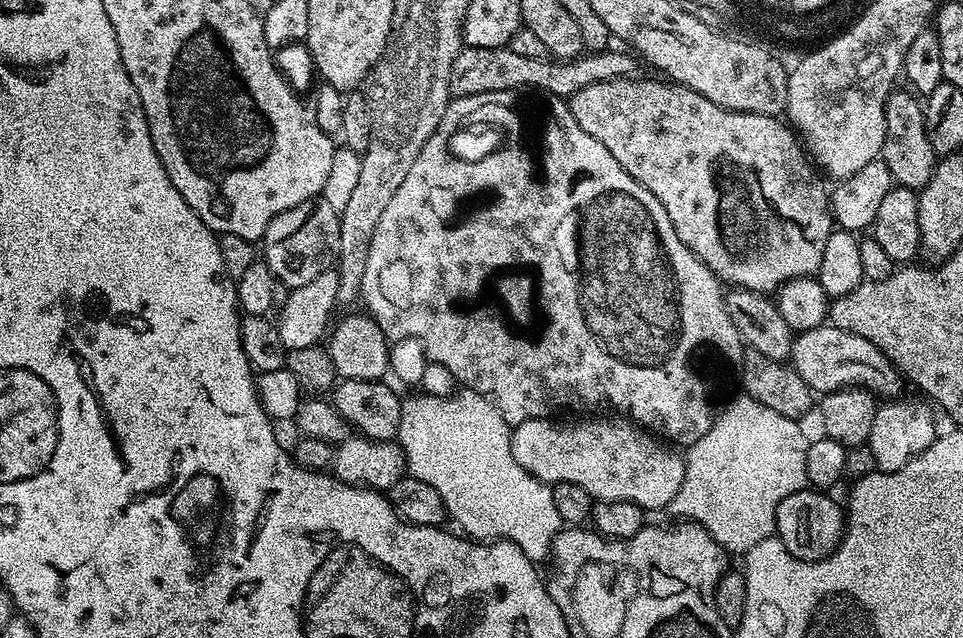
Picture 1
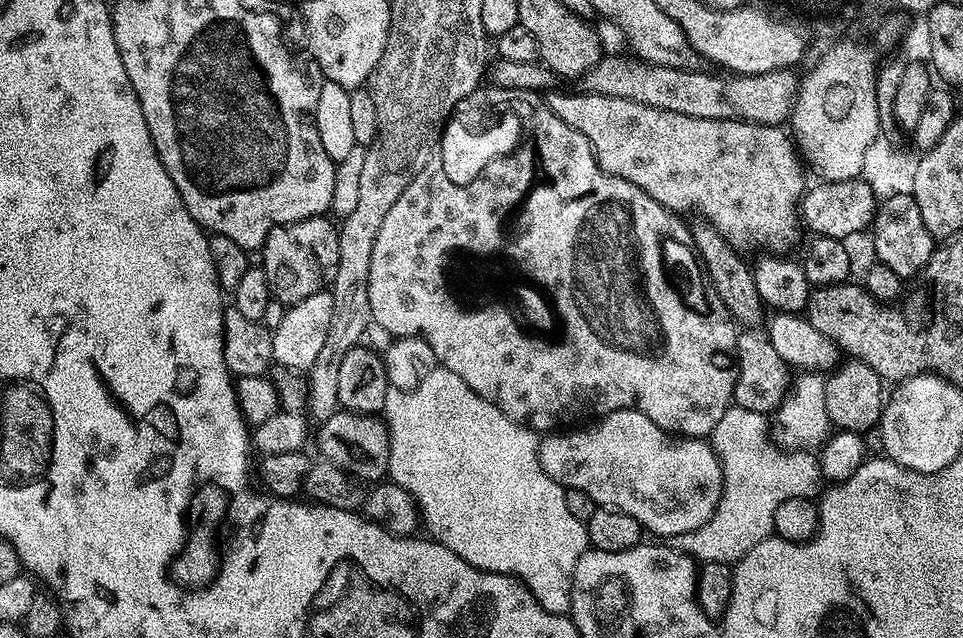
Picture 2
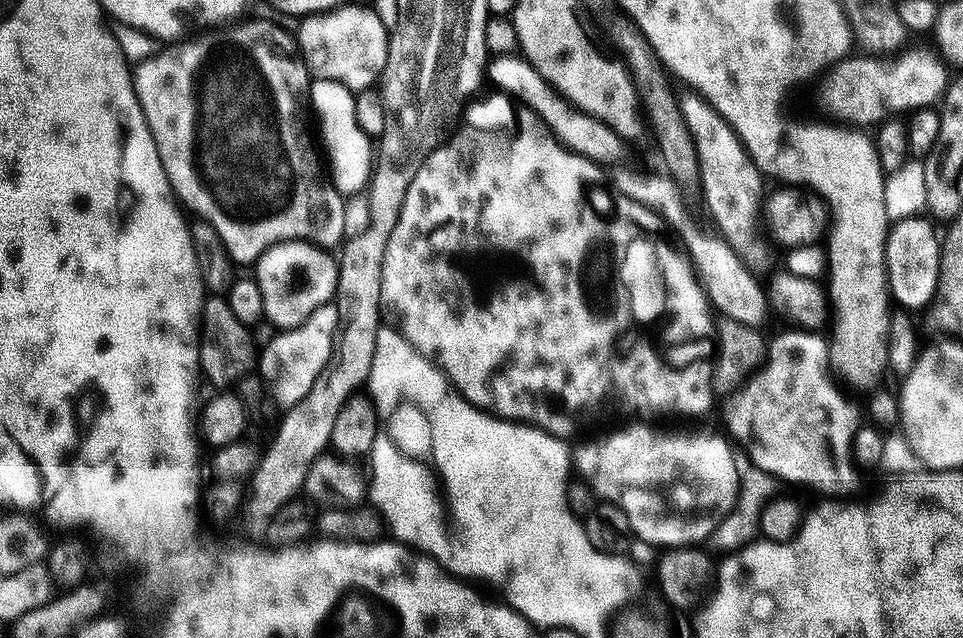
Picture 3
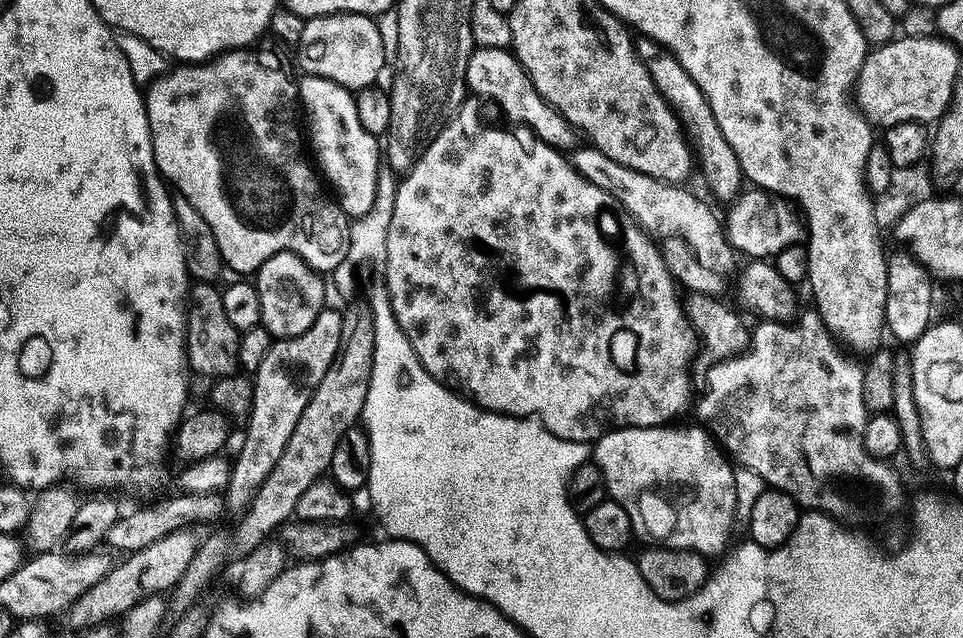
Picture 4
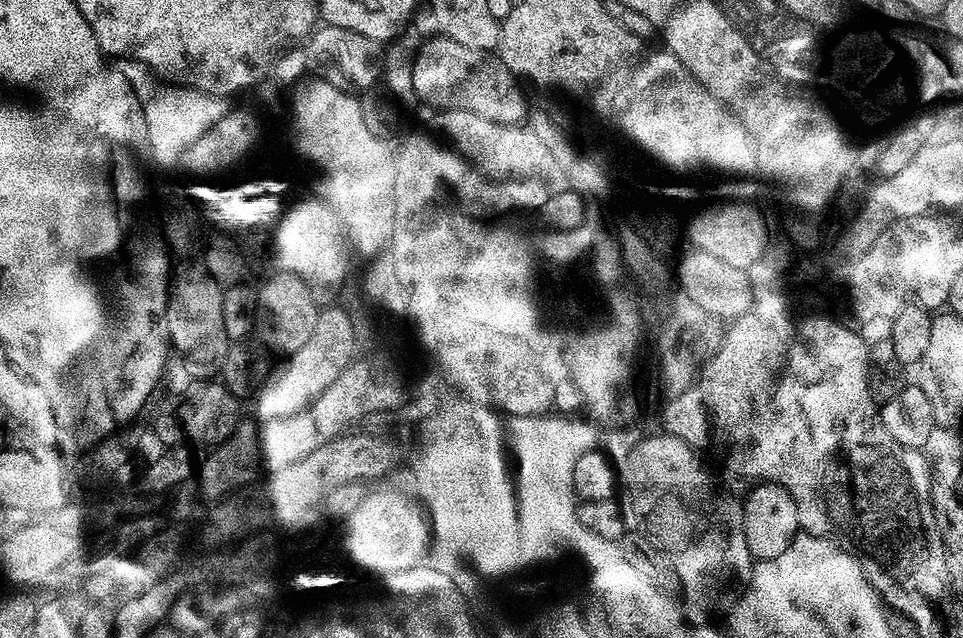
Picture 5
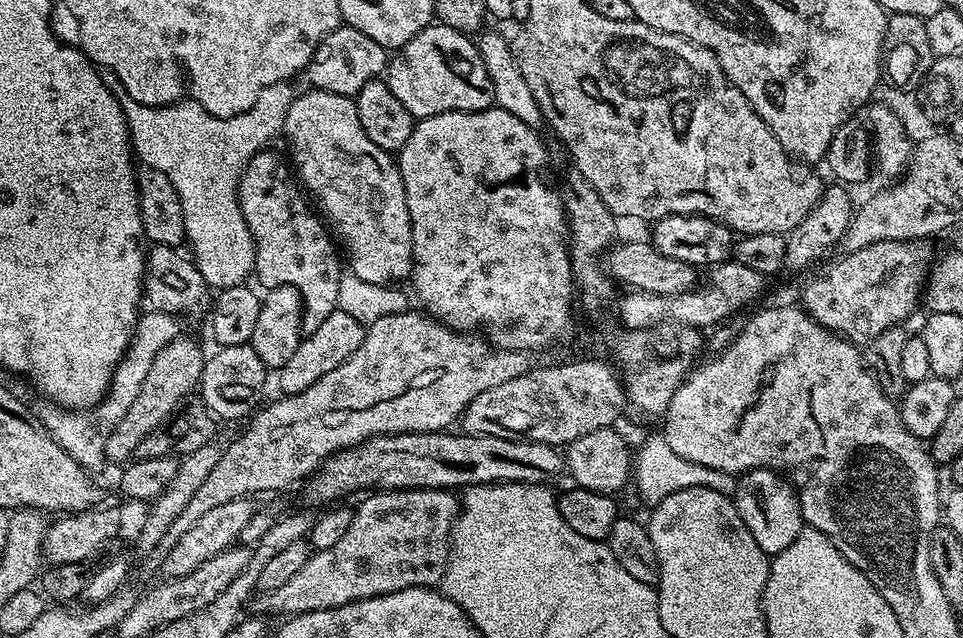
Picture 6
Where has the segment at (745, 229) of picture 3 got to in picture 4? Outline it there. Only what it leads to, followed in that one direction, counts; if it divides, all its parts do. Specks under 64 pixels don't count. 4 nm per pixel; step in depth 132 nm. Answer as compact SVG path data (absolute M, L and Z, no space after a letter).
M637 35L634 41L636 53L643 60L650 78L653 79L654 86L658 88L666 103L676 113L680 123L689 131L692 130L696 140L695 142L693 138L698 155L698 168L704 171L704 176L708 179L709 190L718 199L724 200L723 202L735 200L742 191L740 163L734 150L730 150L726 138L722 138L722 130L718 130L718 122L714 122L714 114L710 110L702 90L698 90L694 78L690 78L690 74L686 74L682 62L678 62L675 54L663 48L657 40L652 40L649 36Z

